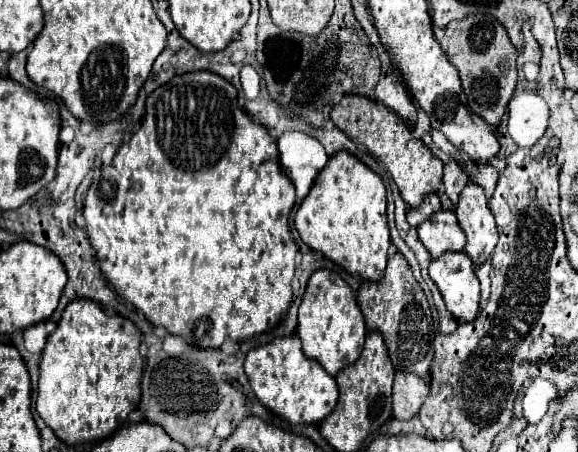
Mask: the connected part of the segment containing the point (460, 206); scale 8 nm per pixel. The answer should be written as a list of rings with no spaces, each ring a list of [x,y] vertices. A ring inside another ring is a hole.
[[[469,183],[459,195],[459,203],[455,205],[455,215],[457,215],[457,223],[461,225],[467,237],[463,253],[475,265],[485,263],[493,253],[499,235],[497,235],[495,219],[487,207],[483,189],[477,187],[475,183]]]

